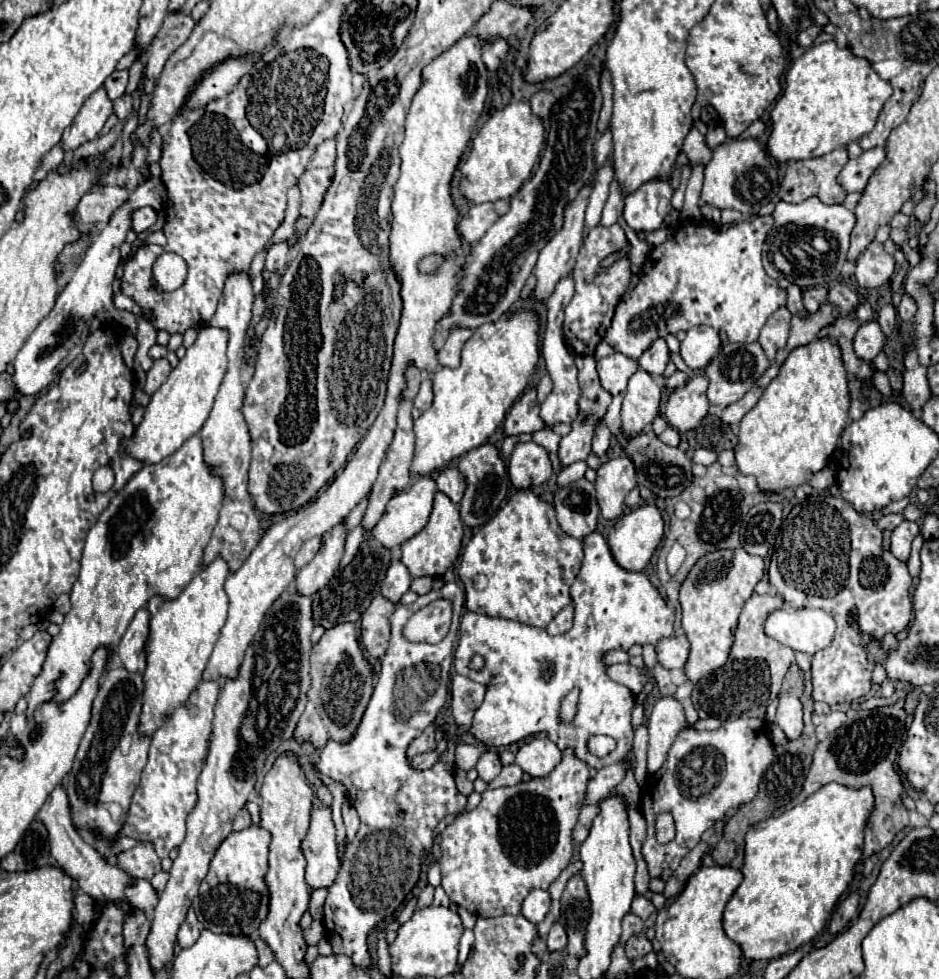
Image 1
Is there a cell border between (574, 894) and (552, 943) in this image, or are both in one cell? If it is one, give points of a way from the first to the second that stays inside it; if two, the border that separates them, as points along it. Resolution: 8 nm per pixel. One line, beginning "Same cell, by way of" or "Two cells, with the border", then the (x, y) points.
Two cells, with the border (559, 920), (560, 923), (565, 927), (567, 933), (568, 942), (565, 950)

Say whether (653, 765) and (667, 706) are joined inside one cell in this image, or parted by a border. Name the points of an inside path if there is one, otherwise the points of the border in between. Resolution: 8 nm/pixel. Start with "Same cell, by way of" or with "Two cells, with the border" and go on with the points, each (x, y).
Same cell, by way of (655, 723)

